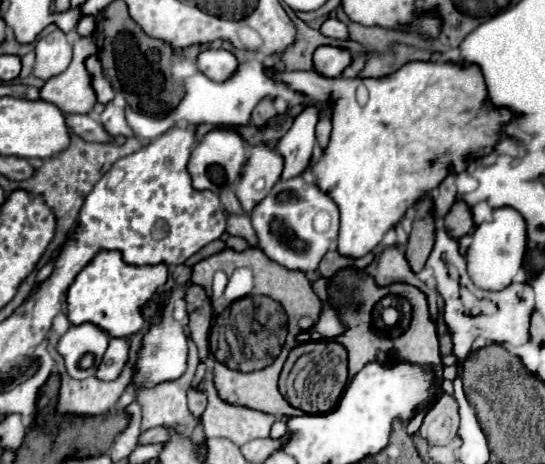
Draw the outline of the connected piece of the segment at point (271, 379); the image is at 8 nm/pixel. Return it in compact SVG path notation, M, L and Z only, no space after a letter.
M274 361L274 363L268 367L274 375L268 375L266 379L260 379L260 381L258 381L258 373L260 373L260 371L240 373L240 371L232 371L232 369L224 367L222 363L216 363L216 365L214 365L214 383L216 383L216 389L218 389L220 397L222 397L224 401L228 401L228 403L244 405L244 407L258 409L258 411L264 411L264 413L272 413L272 415L276 415L276 417L303 415L304 412L296 409L296 407L292 407L280 394L280 389L278 389L278 375L280 375L282 367L284 367L284 361Z

